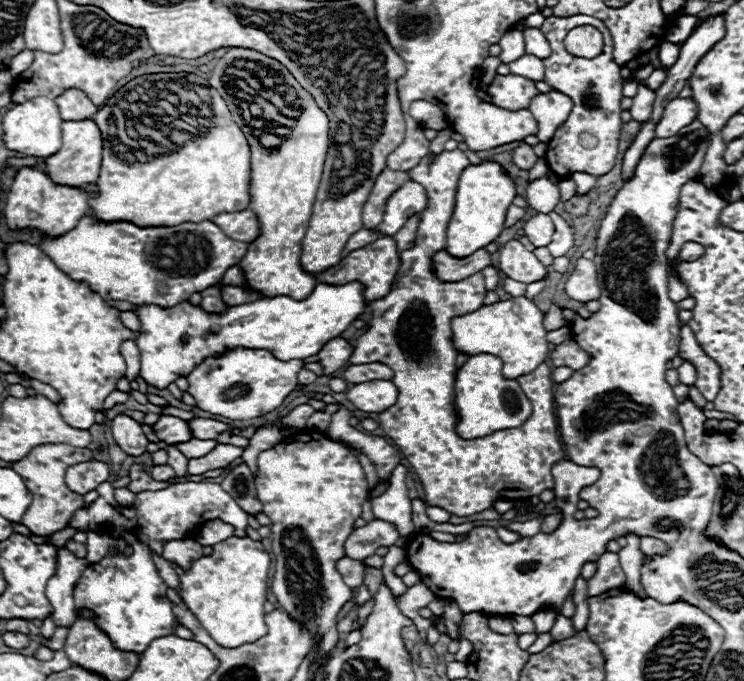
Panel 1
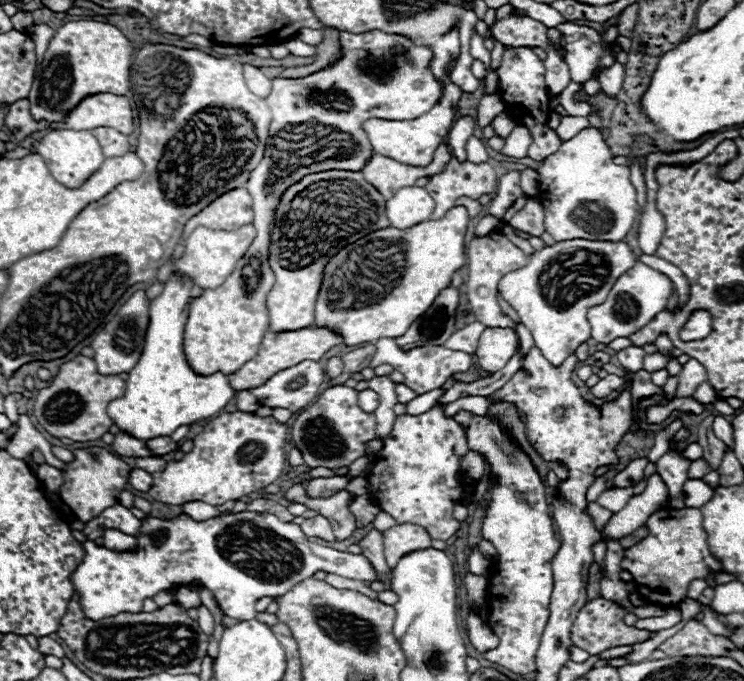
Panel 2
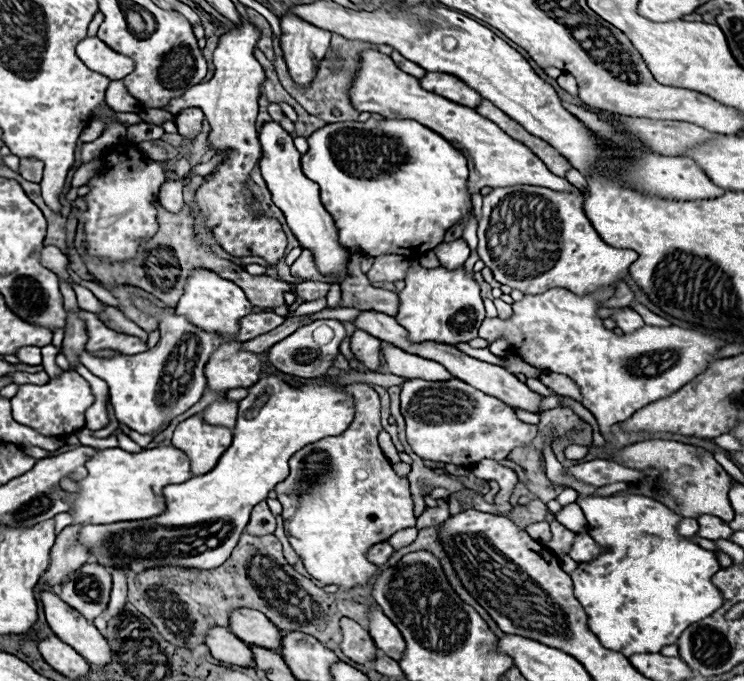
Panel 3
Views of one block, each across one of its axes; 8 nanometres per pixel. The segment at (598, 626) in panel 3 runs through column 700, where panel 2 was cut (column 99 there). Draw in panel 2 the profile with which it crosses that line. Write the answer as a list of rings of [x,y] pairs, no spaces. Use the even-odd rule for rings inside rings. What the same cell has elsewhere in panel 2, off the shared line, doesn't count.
[[[240,512],[240,514],[210,518],[206,522],[196,522],[188,518],[186,514],[174,520],[148,518],[144,520],[144,530],[140,530],[140,536],[136,540],[140,542],[140,550],[126,552],[126,554],[100,548],[94,542],[84,542],[86,556],[84,556],[84,562],[72,574],[72,582],[74,582],[74,590],[80,594],[80,604],[84,606],[88,618],[100,620],[118,612],[142,612],[144,598],[152,598],[160,590],[174,590],[176,586],[190,584],[192,580],[200,582],[204,588],[212,592],[224,616],[230,616],[236,620],[250,620],[254,612],[254,602],[258,598],[262,596],[278,598],[280,594],[286,594],[296,582],[302,582],[304,578],[314,576],[314,572],[318,570],[332,572],[332,574],[352,578],[352,580],[362,580],[362,582],[376,580],[374,566],[362,554],[338,552],[334,548],[314,544],[308,540],[308,536],[304,536],[298,524],[282,522],[276,516],[266,514],[266,512],[264,514]]]

